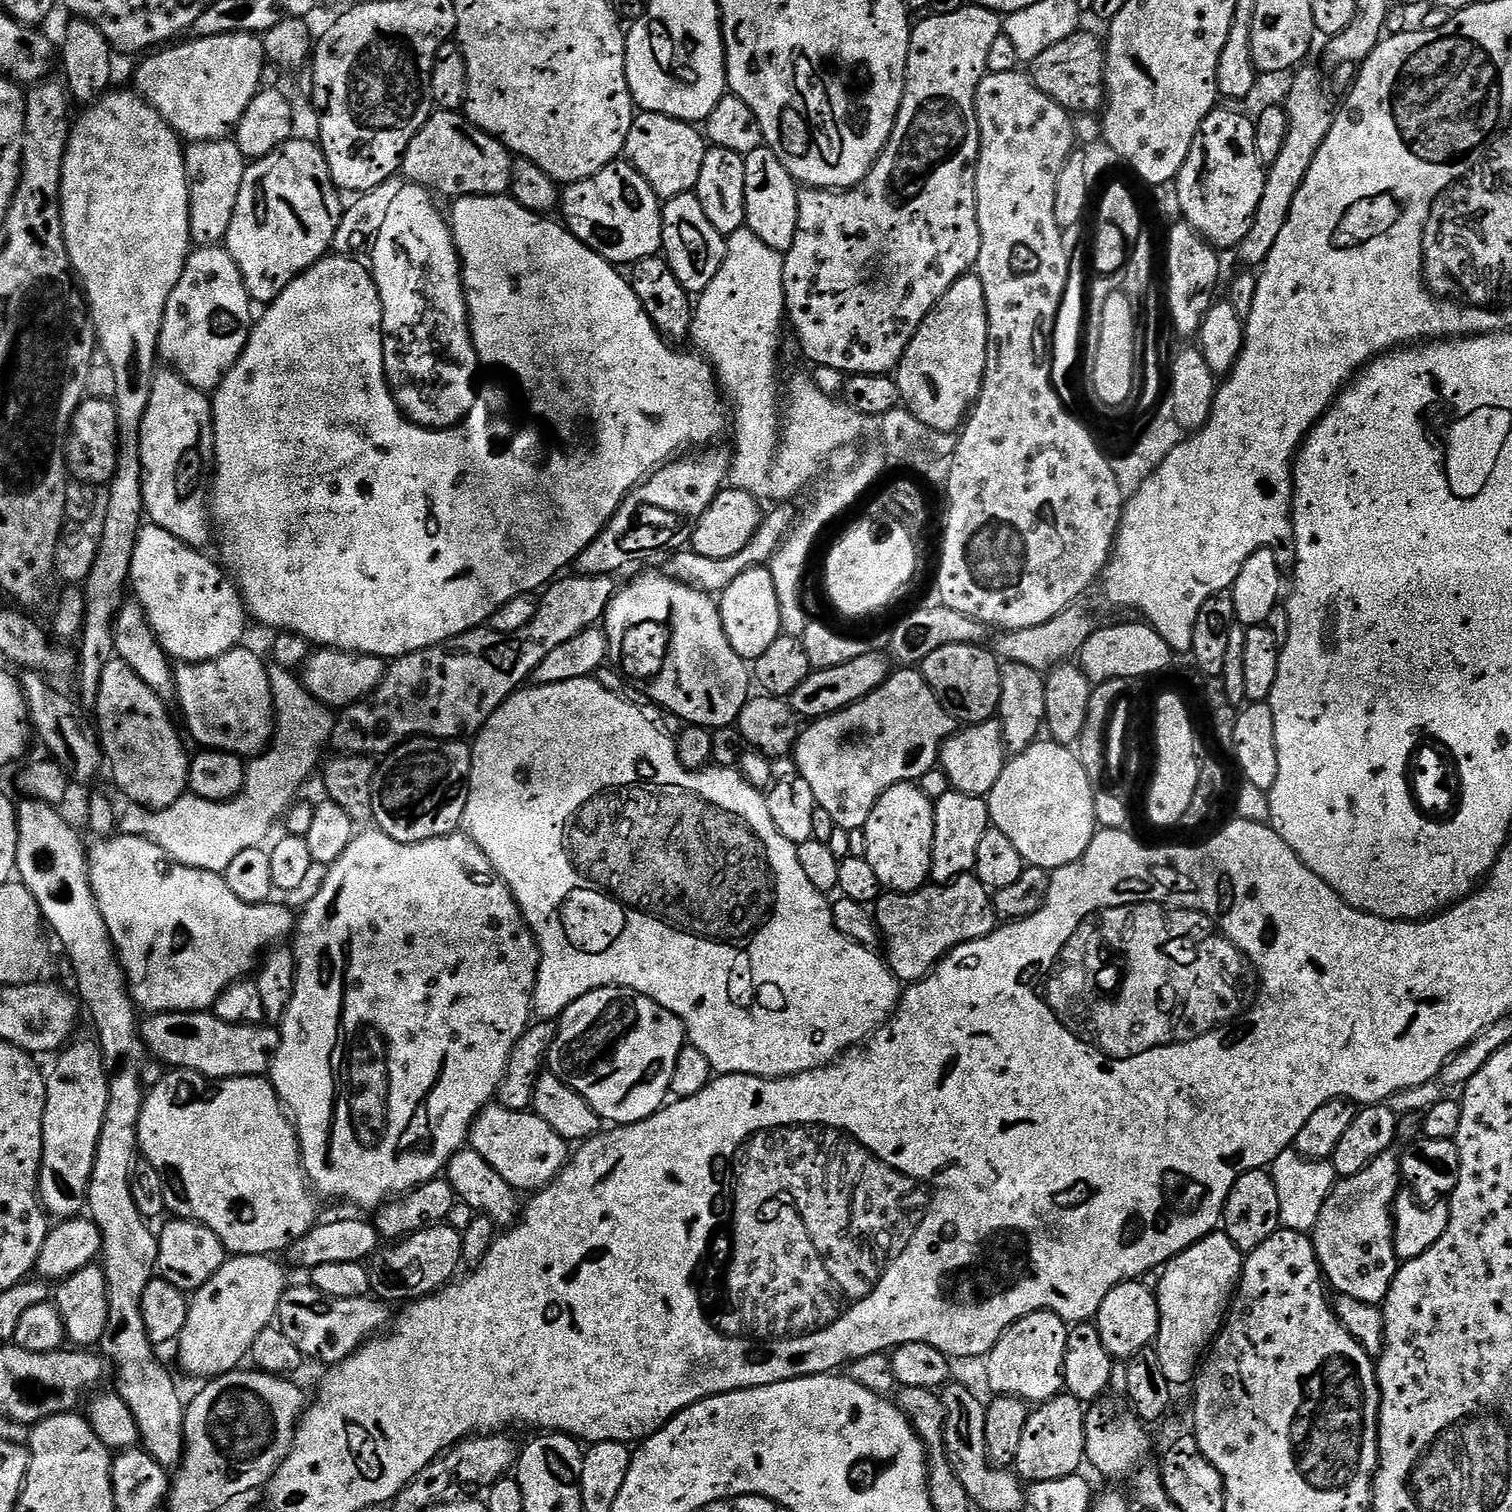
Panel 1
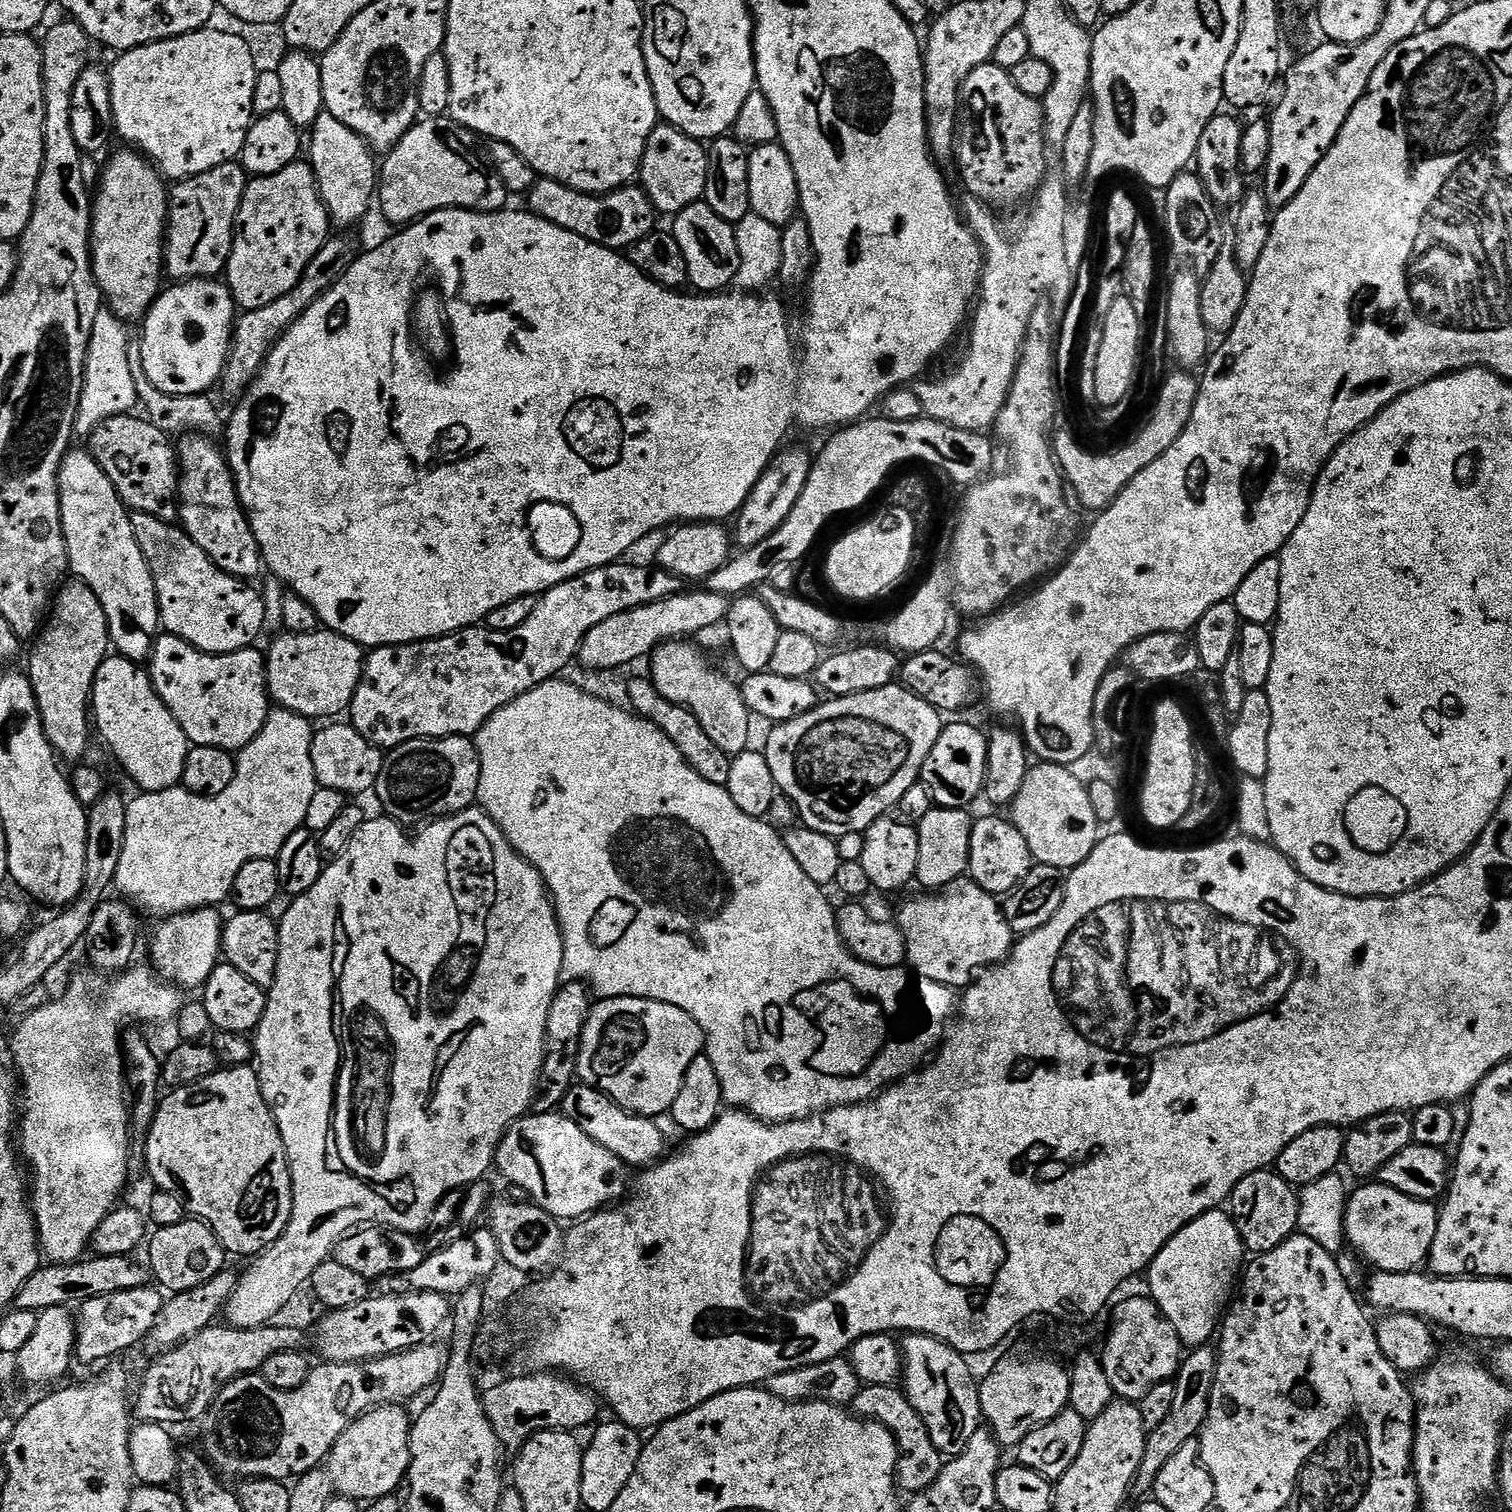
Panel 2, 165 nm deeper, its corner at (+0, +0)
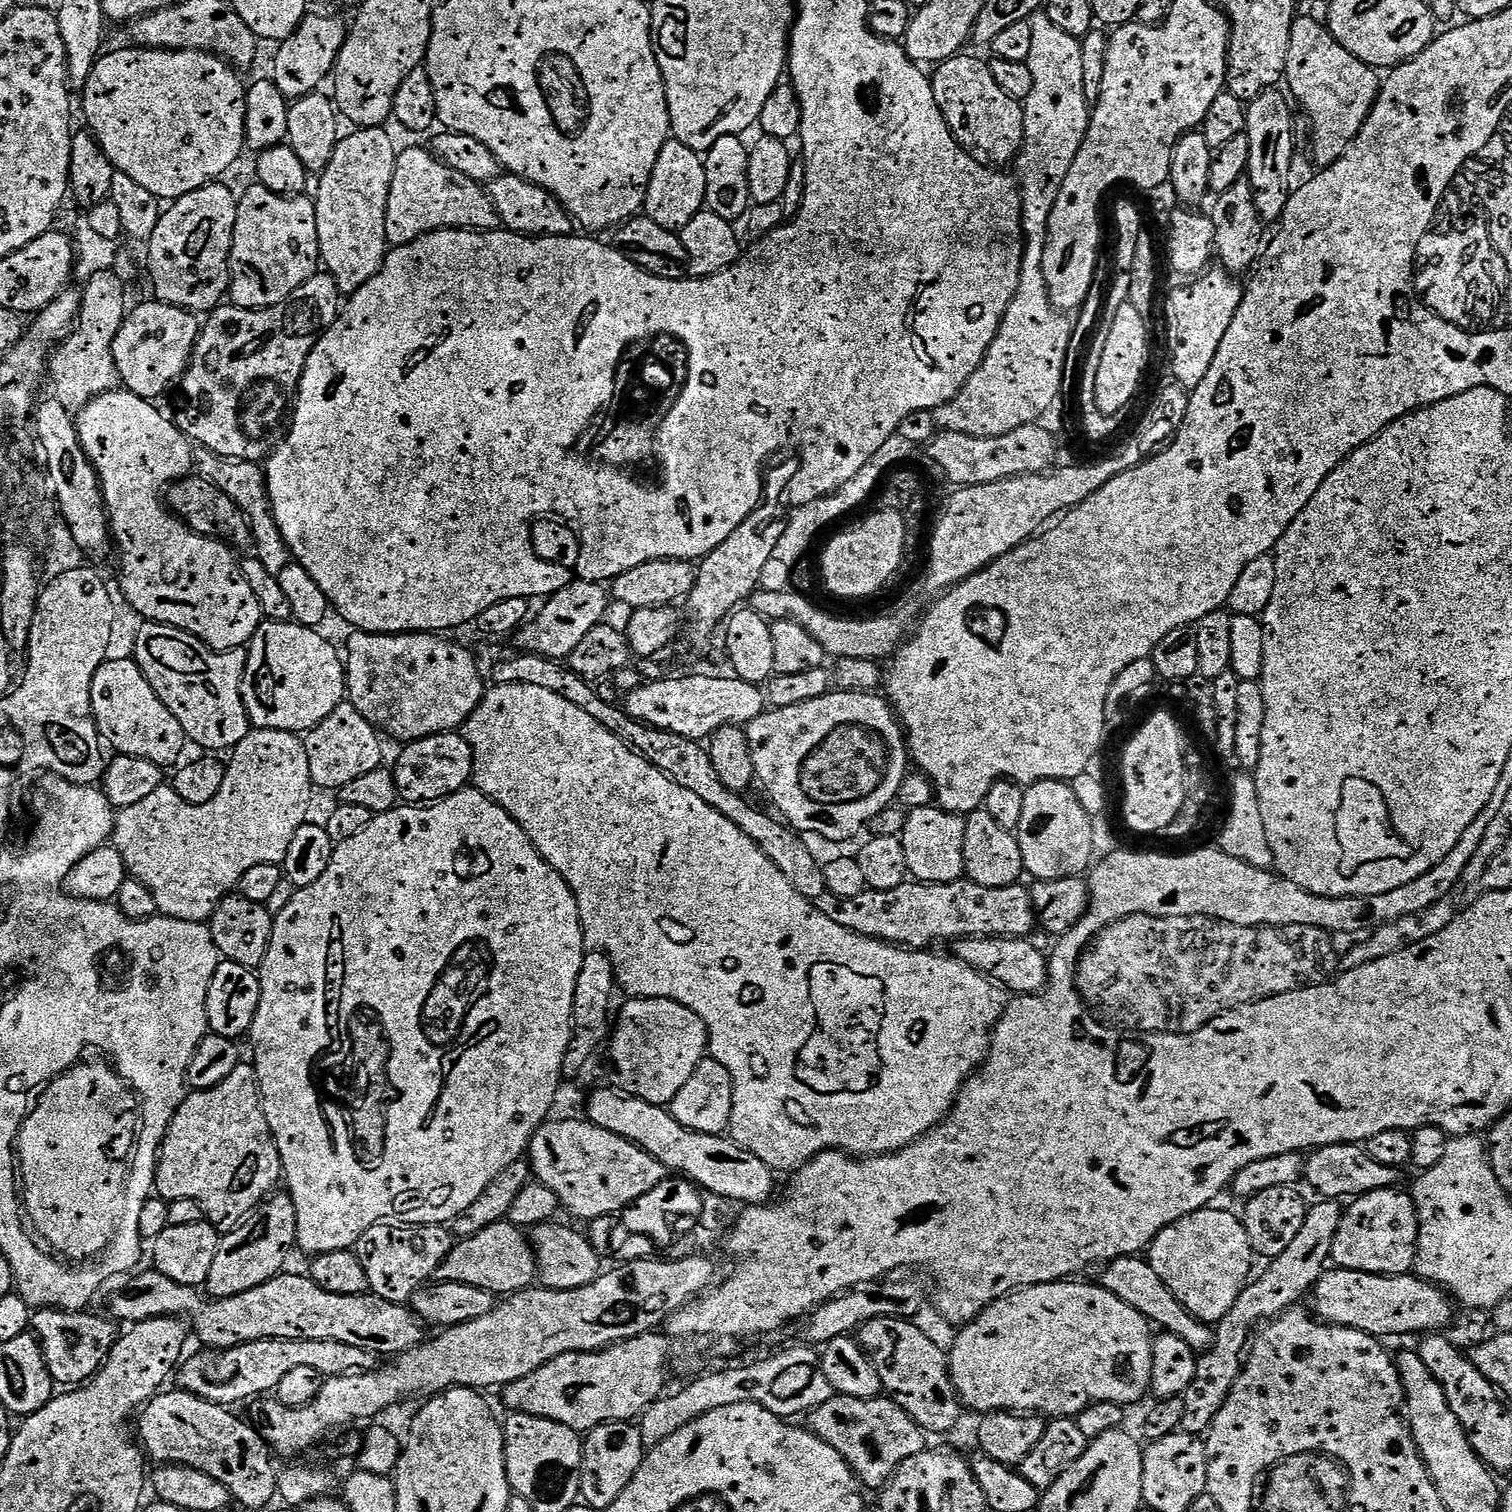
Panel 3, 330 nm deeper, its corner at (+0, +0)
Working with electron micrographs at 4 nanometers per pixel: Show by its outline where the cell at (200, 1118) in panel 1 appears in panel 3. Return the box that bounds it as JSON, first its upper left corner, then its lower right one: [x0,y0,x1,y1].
[155,1062,282,1230]

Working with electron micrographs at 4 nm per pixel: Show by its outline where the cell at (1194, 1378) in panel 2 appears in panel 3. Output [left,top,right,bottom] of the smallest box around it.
[1183,1198,1344,1434]

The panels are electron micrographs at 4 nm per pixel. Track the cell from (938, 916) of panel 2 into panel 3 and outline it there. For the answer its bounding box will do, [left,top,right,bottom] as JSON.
[954,936,1049,996]

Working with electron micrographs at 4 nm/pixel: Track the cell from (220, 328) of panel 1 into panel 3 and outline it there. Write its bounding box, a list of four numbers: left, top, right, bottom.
[113,302,202,401]

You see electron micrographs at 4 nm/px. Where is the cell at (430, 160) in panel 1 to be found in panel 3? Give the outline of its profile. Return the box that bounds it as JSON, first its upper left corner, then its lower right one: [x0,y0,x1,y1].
[386,147,501,245]

